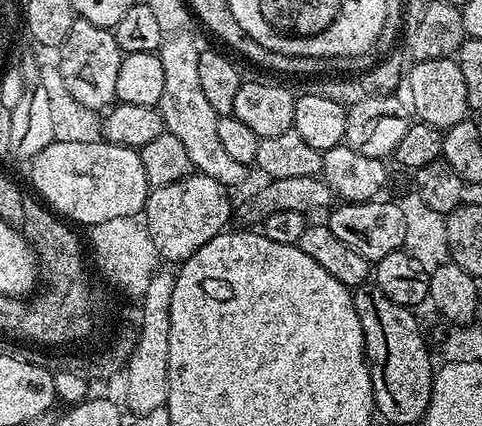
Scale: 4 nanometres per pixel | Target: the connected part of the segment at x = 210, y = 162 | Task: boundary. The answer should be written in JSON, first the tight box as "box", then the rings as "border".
{"box":[158,34,250,186],"border":[[[188,34],[169,35],[160,45],[158,53],[162,62],[162,74],[166,74],[166,83],[162,86],[162,98],[158,105],[165,129],[171,136],[178,138],[178,142],[182,142],[189,165],[199,175],[214,178],[225,186],[240,184],[250,172],[249,165],[234,162],[234,158],[230,158],[229,152],[218,139],[220,117],[214,106],[210,106],[206,94],[202,94],[202,86],[198,82],[198,58],[202,48],[186,35]]]}

